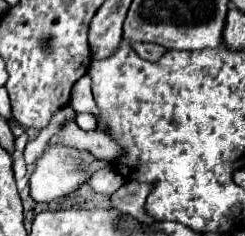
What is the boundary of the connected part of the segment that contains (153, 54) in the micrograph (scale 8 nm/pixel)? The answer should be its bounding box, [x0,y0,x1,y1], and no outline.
[132,42,166,62]

